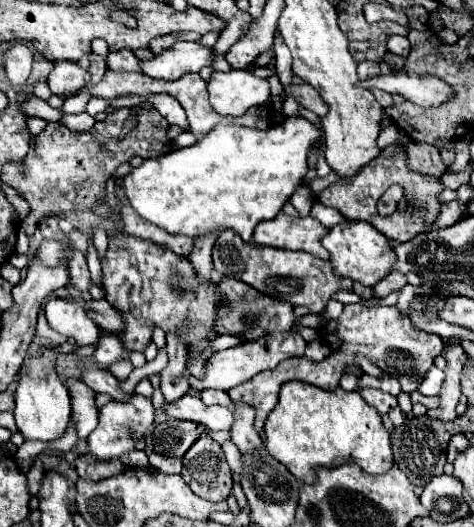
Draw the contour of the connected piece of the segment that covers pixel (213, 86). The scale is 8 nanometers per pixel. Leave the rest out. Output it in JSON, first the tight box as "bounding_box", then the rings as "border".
{"bounding_box":[207,69,269,115],"border":[[[231,69],[227,73],[213,71],[207,83],[209,103],[219,115],[243,115],[249,107],[269,99],[269,85],[251,71]]]}

